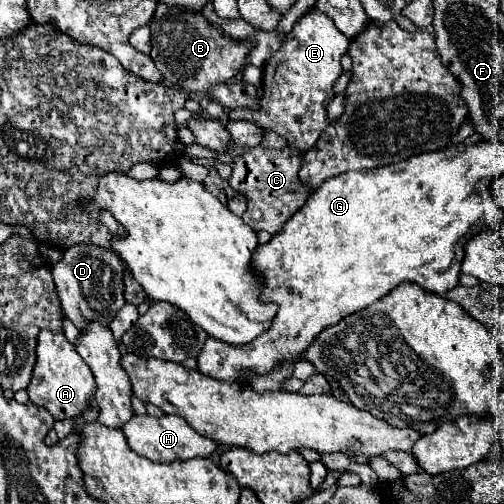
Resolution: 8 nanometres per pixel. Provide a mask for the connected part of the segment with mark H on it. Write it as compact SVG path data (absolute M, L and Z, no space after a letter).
M149 414L133 416L125 426L121 426L121 432L125 434L131 450L135 450L139 456L145 456L155 462L173 462L173 460L191 460L191 458L205 458L209 456L217 444L199 432L195 432L181 416L161 416L153 418Z

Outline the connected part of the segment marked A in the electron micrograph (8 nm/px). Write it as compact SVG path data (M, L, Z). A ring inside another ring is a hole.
M41 330L37 344L37 362L33 368L33 378L27 386L27 394L31 402L45 406L55 420L75 418L87 406L91 396L95 394L95 380L91 368L77 354L75 346L65 338L65 334L53 334L51 330Z

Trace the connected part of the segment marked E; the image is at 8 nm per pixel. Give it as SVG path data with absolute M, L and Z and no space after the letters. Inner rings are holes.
M317 6L309 8L283 40L281 48L265 62L261 110L253 114L253 122L287 138L289 146L307 152L327 128L327 104L331 102L333 84L341 76L341 56L349 48L349 38L337 30L335 22Z

